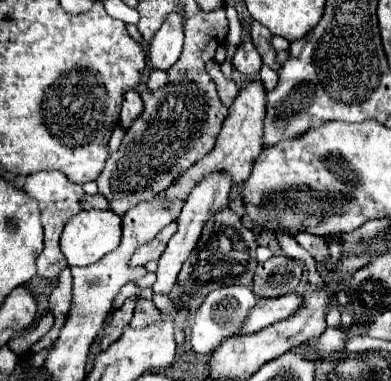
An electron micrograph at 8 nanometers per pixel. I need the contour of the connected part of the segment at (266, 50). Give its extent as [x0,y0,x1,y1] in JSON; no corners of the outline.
[250,22,280,70]

